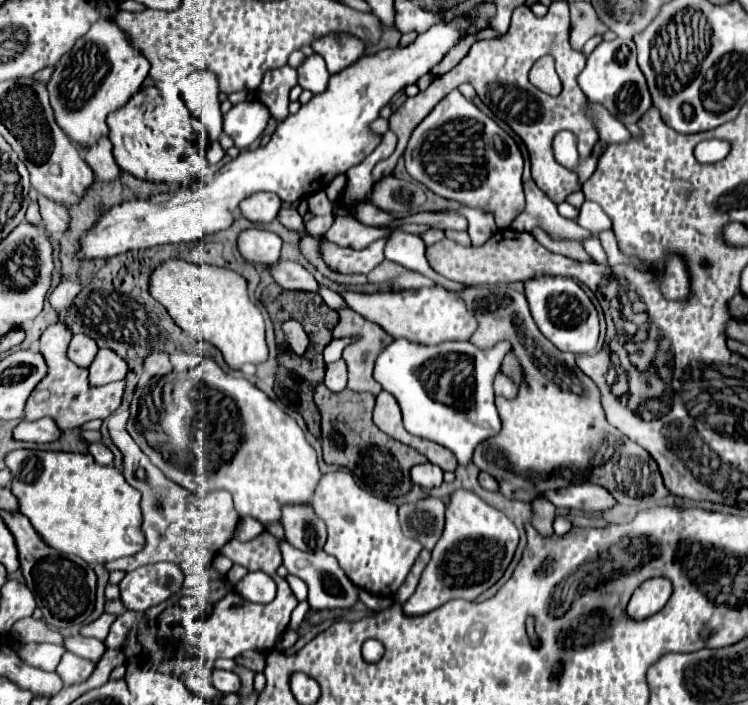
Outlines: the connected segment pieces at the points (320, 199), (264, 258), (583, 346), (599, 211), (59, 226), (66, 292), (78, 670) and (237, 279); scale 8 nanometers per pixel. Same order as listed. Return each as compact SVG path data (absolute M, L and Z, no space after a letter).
M325 192L313 194L311 198L307 198L307 202L309 202L309 212L313 216L325 216L325 214L331 214L333 212L333 204L325 196Z
M251 228L239 234L239 250L241 254L257 264L273 266L281 260L281 238L263 228Z
M543 276L525 282L525 296L539 330L561 350L573 354L593 354L599 342L599 314L585 290L571 278Z
M589 200L583 202L577 222L579 222L583 228L589 228L591 232L597 232L597 234L611 228L611 220L609 220L609 216L603 212L603 208L601 208L597 202L589 202Z
M39 196L39 206L41 206L41 216L43 216L47 232L53 238L61 238L71 224L69 210L63 204L55 204L51 200L45 200L43 196Z
M63 278L61 284L59 284L59 286L51 292L51 296L49 296L49 302L51 302L53 310L55 310L59 316L63 316L63 314L75 304L75 296L79 294L79 290L81 290L81 286L79 286L77 282L71 282L71 280Z
M65 652L57 666L57 674L61 676L65 686L85 682L95 670L95 664L89 660L78 658L71 652Z
M167 260L149 278L149 288L151 296L165 304L183 330L193 338L219 348L229 368L239 370L243 364L257 366L267 362L269 348L265 340L265 320L261 310L251 302L247 280L241 274L209 264L197 266L185 260Z

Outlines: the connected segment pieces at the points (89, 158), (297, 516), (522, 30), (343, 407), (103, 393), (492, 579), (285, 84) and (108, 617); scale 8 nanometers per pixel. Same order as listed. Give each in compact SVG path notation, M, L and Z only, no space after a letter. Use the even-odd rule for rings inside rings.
M101 138L93 148L85 150L83 158L101 182L113 182L121 176L121 168L113 158L113 148L109 138Z
M285 508L283 520L287 542L305 552L323 550L327 540L325 522L317 518L313 508Z
M553 2L549 6L549 12L543 18L535 16L529 6L525 6L525 4L519 6L513 12L511 28L507 34L493 38L493 40L477 40L471 46L471 50L467 52L467 56L451 72L437 76L427 90L419 92L413 98L407 98L405 104L399 110L395 110L395 114L389 118L389 126L397 134L399 142L397 142L395 152L375 166L375 178L381 180L395 170L395 164L403 156L413 130L435 108L435 104L439 100L443 100L459 84L469 82L475 88L475 92L479 94L479 98L493 110L493 114L501 120L505 120L513 128L513 132L521 136L521 140L525 142L525 146L529 150L533 180L541 186L541 190L545 190L545 194L549 198L553 198L555 204L561 204L567 194L581 190L581 182L579 182L577 172L561 166L553 158L553 150L551 150L553 134L559 130L575 132L579 138L579 156L581 158L589 158L593 146L599 142L599 132L593 126L595 122L585 112L589 98L581 92L581 88L577 84L577 76L579 76L581 68L585 68L585 60L587 58L581 52L575 52L569 46L569 4L567 2ZM543 54L555 56L557 74L563 80L563 92L557 98L541 92L539 88L535 88L529 82L529 70Z
M319 384L315 388L315 404L321 412L321 430L323 430L323 458L327 464L337 464L349 468L359 482L371 490L375 496L393 500L401 494L407 494L411 490L411 476L409 470L415 464L425 464L427 458L421 456L411 446L405 446L393 438L389 438L385 432L381 432L373 420L371 410L375 406L375 396L371 392L329 392L325 384Z
M59 320L53 326L49 326L43 336L41 336L41 354L45 354L45 362L49 366L49 372L41 384L31 392L25 404L25 420L33 422L39 418L53 418L61 430L69 428L81 428L85 422L95 420L95 418L107 418L111 412L115 412L121 404L123 390L125 390L125 380L117 380L105 386L91 386L89 384L89 372L87 368L77 366L67 358L67 348L71 340L71 330L69 326Z
M457 490L451 496L445 518L445 532L437 542L437 548L433 548L431 562L423 570L415 594L403 604L403 612L407 616L429 614L453 598L475 600L503 576L513 560L519 544L517 526L501 510L481 500L475 492Z
M283 66L269 72L263 78L261 88L257 90L257 98L269 108L271 116L277 122L283 122L289 116L287 110L289 93L295 84L297 84L297 70L293 70L291 66Z
M105 612L105 614L101 614L95 622L83 626L83 628L81 628L81 636L93 636L93 638L97 638L97 640L105 640L105 636L107 636L107 632L109 632L109 626L111 626L115 620L117 620L117 614Z

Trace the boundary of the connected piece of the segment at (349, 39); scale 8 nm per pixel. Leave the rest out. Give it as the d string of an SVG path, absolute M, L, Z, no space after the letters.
M325 36L325 40L313 44L313 50L325 58L331 74L341 72L365 56L365 46L361 40L355 40L355 36Z

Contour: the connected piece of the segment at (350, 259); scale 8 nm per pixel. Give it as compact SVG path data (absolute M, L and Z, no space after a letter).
M323 238L321 256L333 272L347 274L347 276L369 274L375 266L379 266L385 260L385 254L383 254L385 244L387 244L387 238L379 238L363 250L353 250L353 248L337 246L335 242L329 242Z

